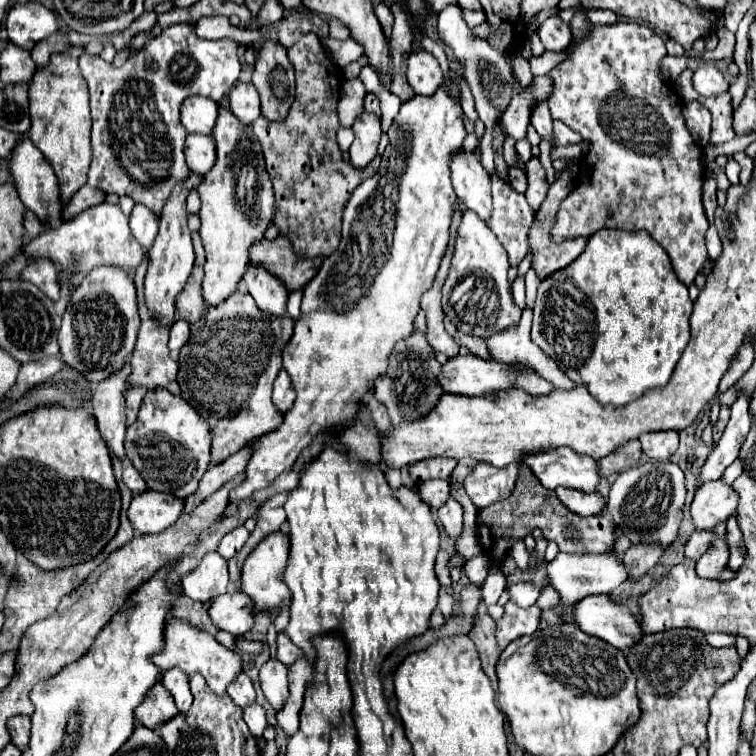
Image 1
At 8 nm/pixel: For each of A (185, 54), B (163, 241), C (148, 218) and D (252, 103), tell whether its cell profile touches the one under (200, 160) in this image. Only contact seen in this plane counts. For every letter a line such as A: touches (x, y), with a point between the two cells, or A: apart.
A: touches (184, 154)
B: touches (195, 172)
C: apart
D: apart

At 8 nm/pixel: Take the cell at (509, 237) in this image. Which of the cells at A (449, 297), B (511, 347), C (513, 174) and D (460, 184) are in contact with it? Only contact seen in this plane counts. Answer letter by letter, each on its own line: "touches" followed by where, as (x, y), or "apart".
A: touches (500, 243)
B: apart
C: touches (513, 187)
D: touches (492, 198)

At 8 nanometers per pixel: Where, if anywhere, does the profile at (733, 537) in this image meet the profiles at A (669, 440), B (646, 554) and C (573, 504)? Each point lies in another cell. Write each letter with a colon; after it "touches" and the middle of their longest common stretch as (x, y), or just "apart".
A: apart
B: apart
C: apart

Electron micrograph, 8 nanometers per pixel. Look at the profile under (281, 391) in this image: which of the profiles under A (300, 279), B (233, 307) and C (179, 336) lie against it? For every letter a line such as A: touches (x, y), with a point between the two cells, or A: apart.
A: apart
B: touches (271, 395)
C: apart

